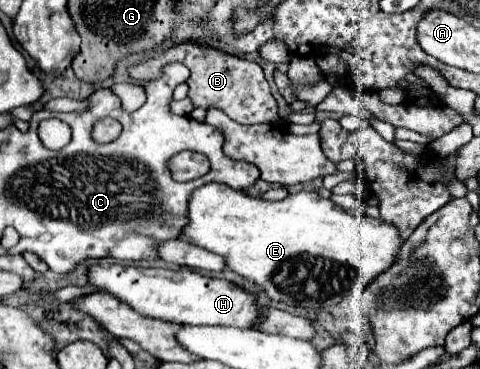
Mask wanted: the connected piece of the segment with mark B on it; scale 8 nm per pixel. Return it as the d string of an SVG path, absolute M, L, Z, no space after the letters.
M186 41L186 43L178 43L150 59L144 59L136 65L132 65L128 69L132 79L138 81L150 81L156 79L160 75L160 67L166 63L184 63L190 69L190 79L188 79L188 87L190 93L188 97L192 99L192 103L196 107L218 107L220 111L224 111L230 119L242 123L242 125L254 125L254 123L268 123L278 119L276 113L276 101L270 95L270 87L268 81L264 79L262 67L256 61L248 61L230 53L224 53L220 49L212 49L208 45L198 47L198 43Z

